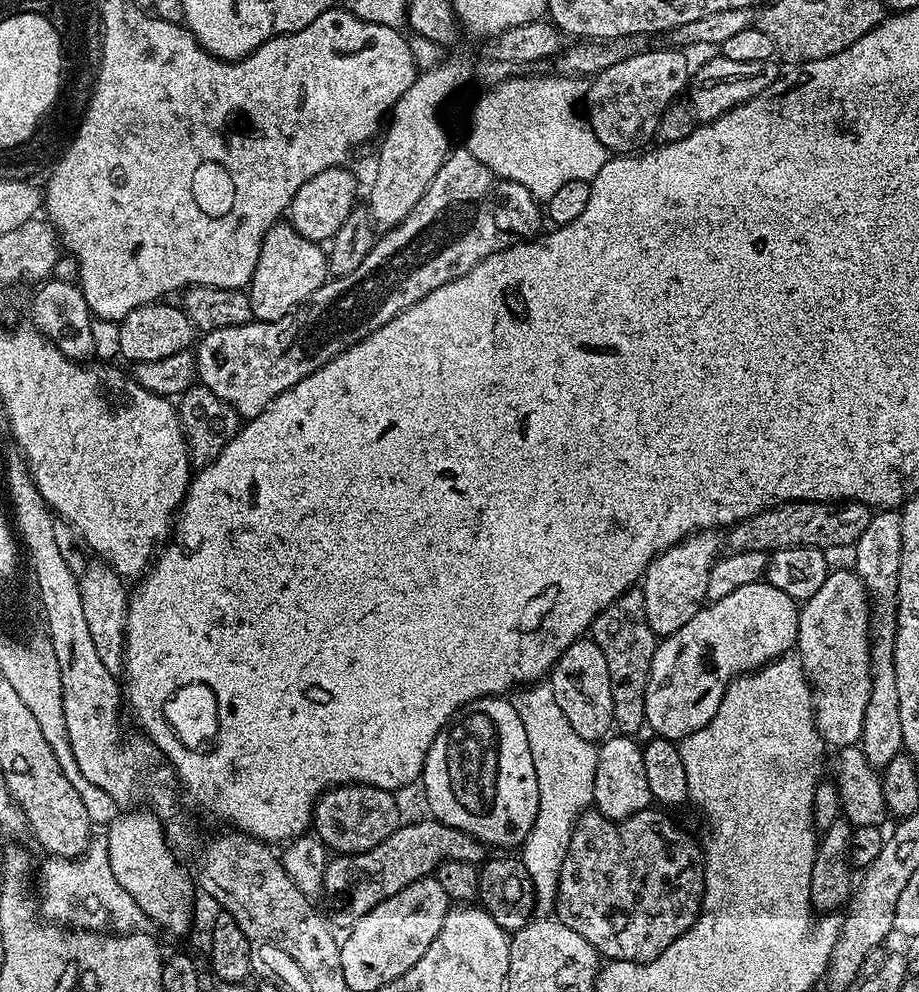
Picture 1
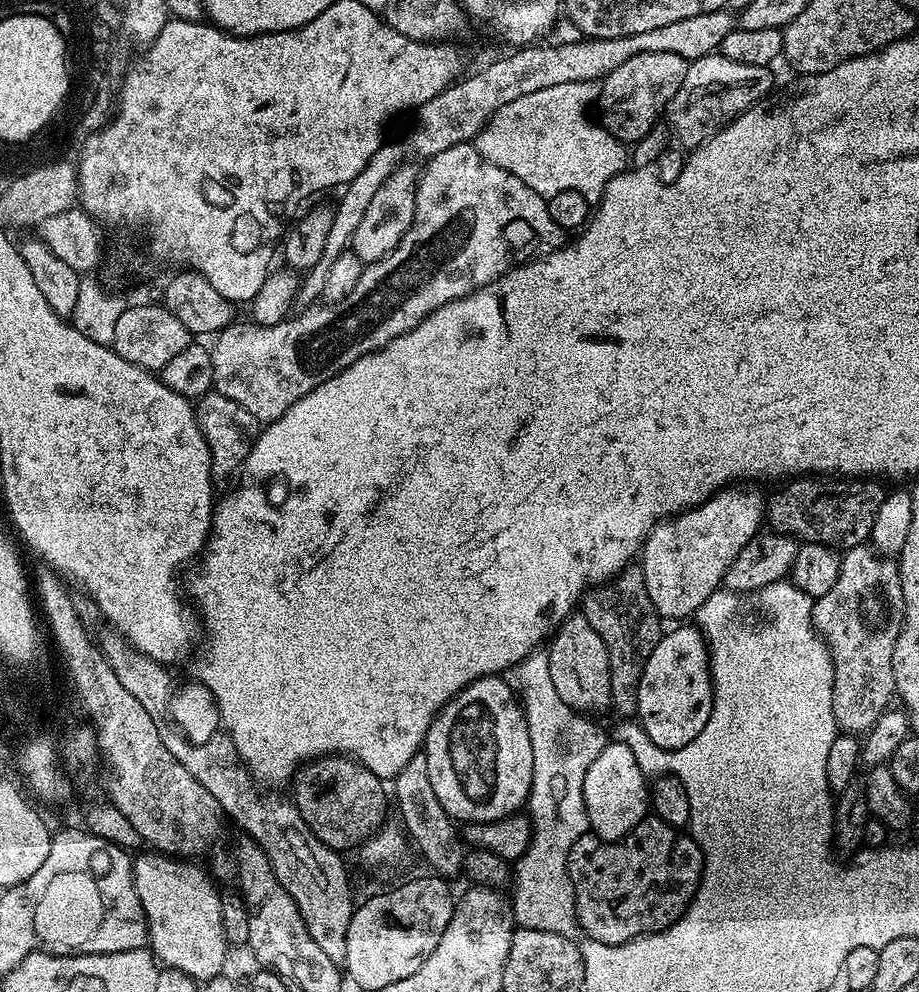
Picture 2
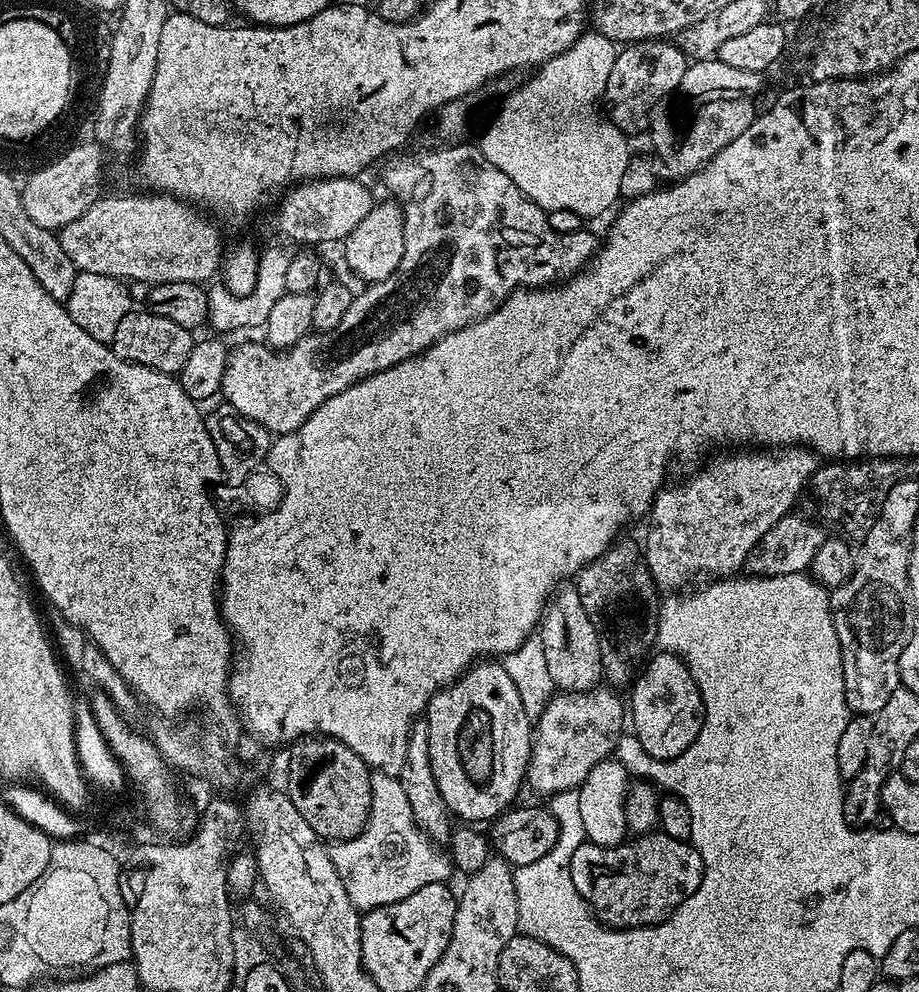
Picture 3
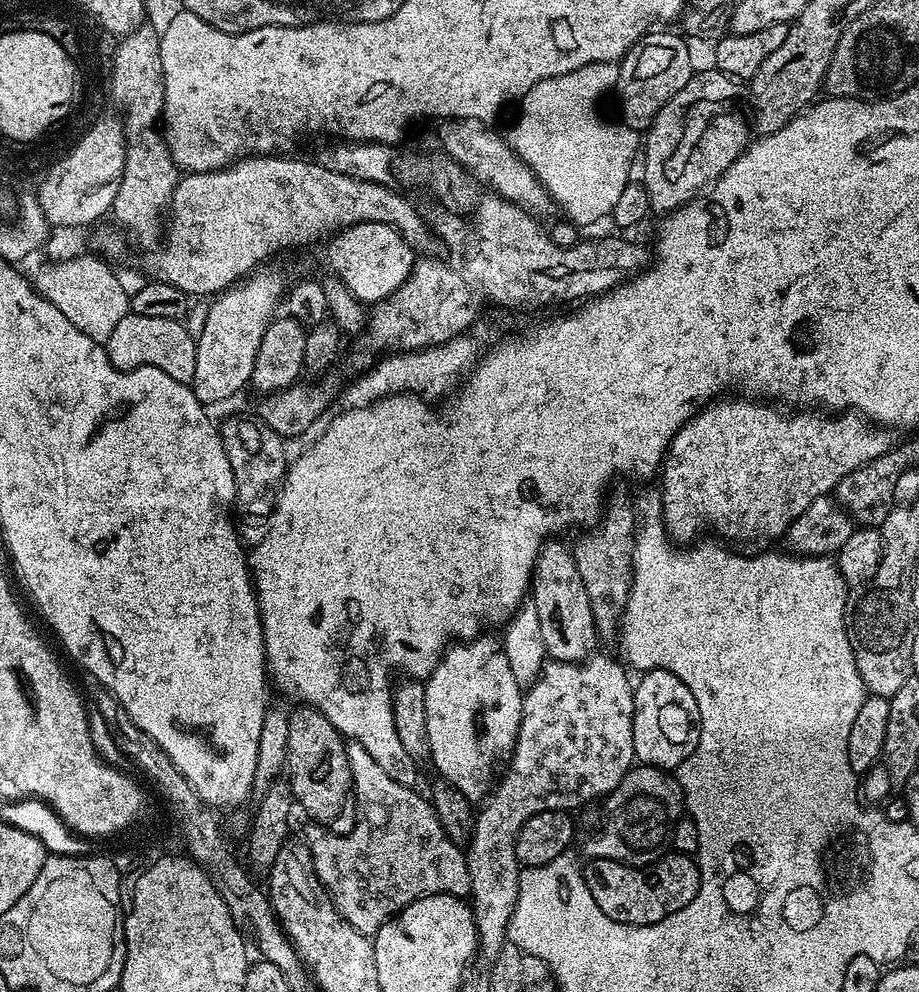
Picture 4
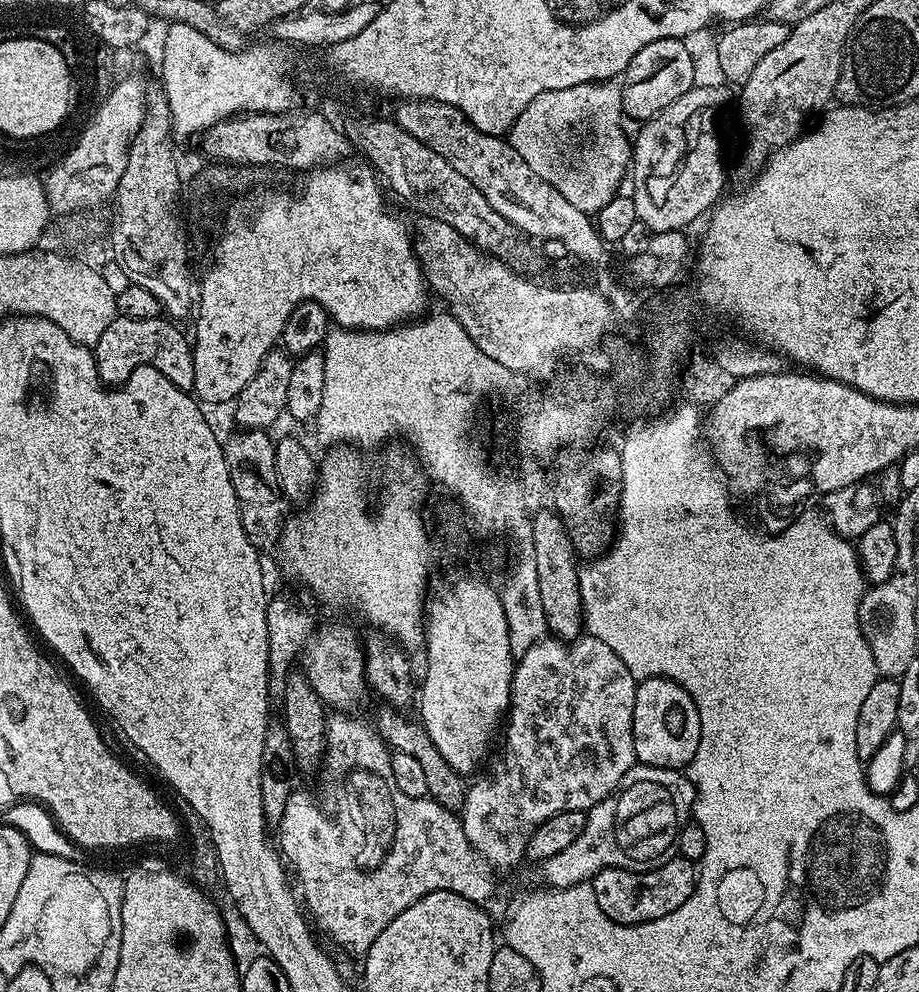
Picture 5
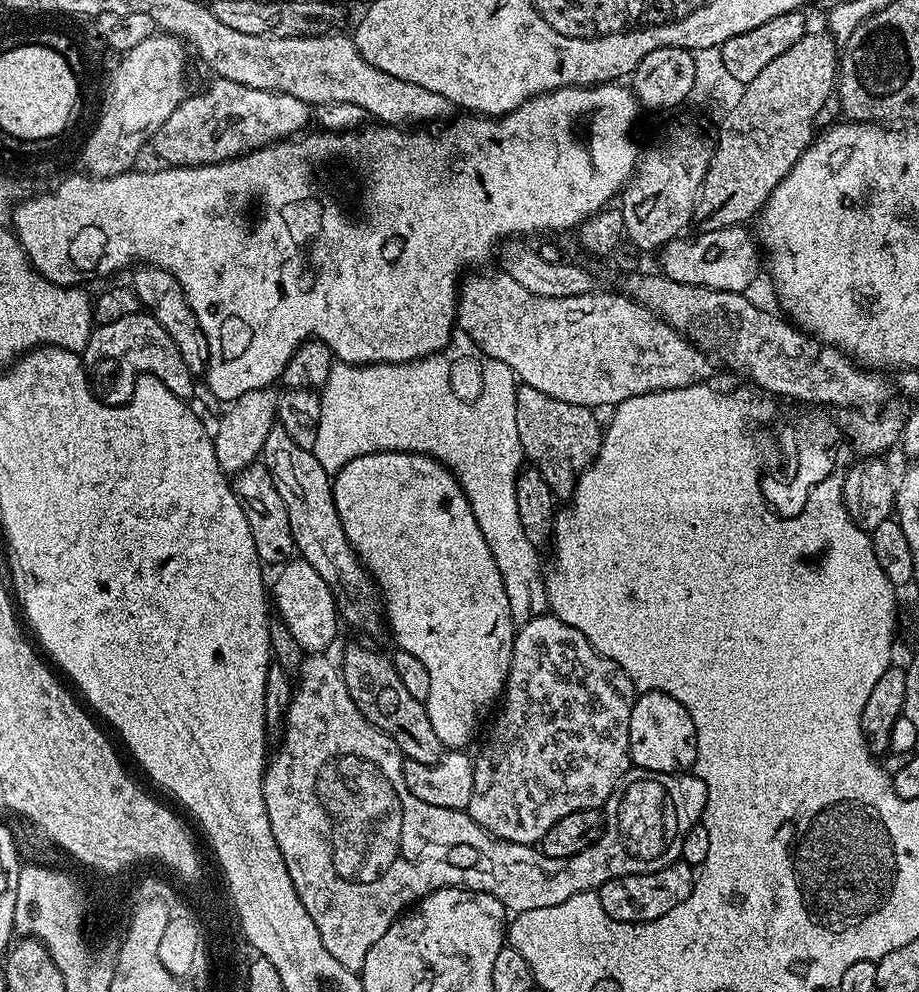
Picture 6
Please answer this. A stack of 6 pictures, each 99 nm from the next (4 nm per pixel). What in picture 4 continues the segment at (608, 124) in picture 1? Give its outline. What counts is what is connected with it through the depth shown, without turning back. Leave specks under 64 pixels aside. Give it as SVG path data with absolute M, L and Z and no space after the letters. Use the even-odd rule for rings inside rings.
M649 30L640 37L634 47L628 49L619 61L620 73L614 85L616 100L620 103L623 123L633 130L646 130L652 119L690 82L694 75L692 52L683 40L683 35L675 36L672 32Z

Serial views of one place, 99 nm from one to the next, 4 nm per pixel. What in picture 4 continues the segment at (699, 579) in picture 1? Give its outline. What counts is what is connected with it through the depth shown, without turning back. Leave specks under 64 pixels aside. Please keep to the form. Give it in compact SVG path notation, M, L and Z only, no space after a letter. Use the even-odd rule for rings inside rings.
M717 398L707 406L701 407L692 419L678 429L676 437L668 445L667 453L664 457L664 463L658 473L660 480L660 501L659 507L662 509L662 519L664 529L668 535L676 542L692 542L697 539L696 536L703 530L707 524L713 524L720 532L729 532L730 535L736 536L739 532L745 532L748 536L780 536L787 533L788 527L791 526L797 518L814 502L814 498L829 495L835 489L836 483L846 474L850 474L866 462L886 454L893 448L893 433L889 429L873 424L867 416L861 416L852 410L844 410L839 414L829 414L824 410L788 410L792 412L779 412L776 408L771 408L771 403L761 402L756 398L744 398L748 400L724 400L728 398Z

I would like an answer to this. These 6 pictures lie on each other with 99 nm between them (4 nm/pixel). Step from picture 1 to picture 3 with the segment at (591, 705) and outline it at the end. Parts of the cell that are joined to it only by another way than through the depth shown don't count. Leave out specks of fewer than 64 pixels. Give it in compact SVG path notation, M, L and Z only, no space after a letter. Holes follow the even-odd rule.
M564 587L549 599L538 625L538 637L545 648L547 669L555 687L560 692L590 692L601 683L604 674L600 635L594 622L590 622L575 587Z

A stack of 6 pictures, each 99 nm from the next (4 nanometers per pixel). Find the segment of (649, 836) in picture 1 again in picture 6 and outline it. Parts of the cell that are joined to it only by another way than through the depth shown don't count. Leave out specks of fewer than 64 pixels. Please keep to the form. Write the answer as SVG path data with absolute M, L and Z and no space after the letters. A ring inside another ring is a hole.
M677 862L646 874L610 878L598 891L602 910L606 910L610 918L623 924L644 924L648 920L657 920L670 914L670 910L674 910L678 902L686 902L695 881L693 865Z

